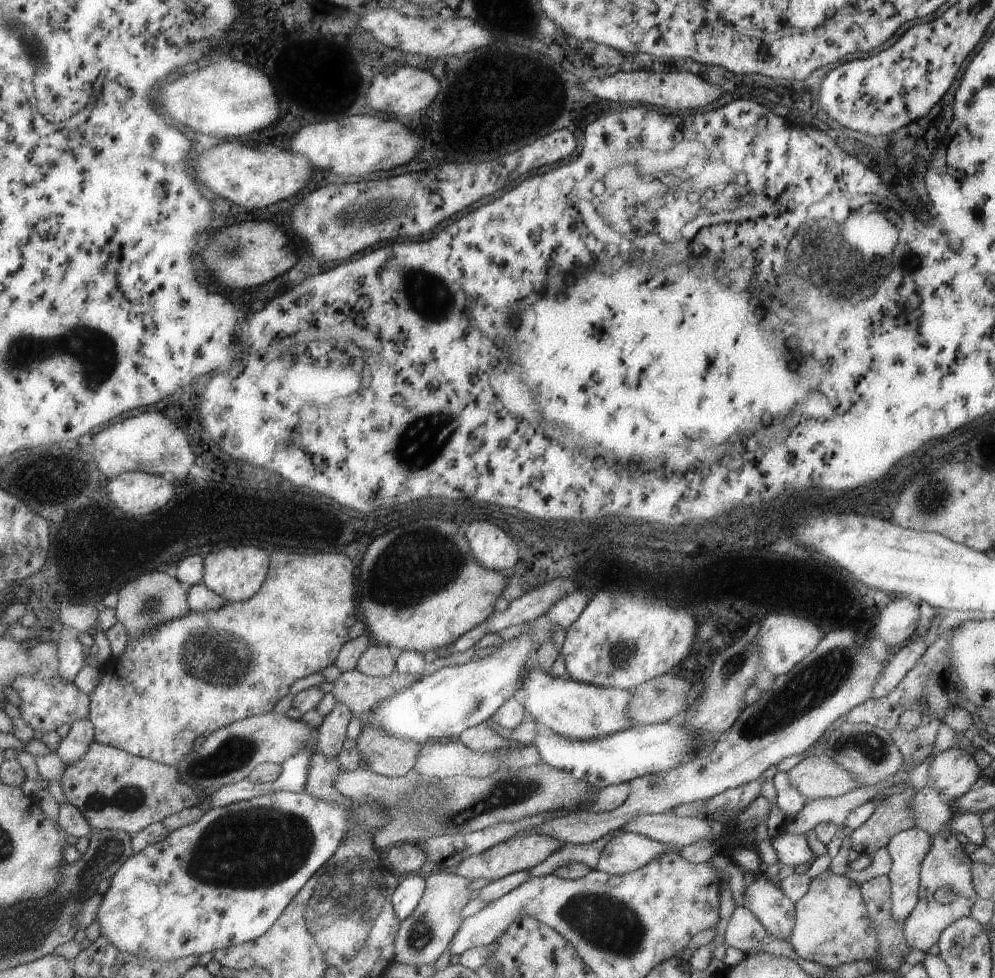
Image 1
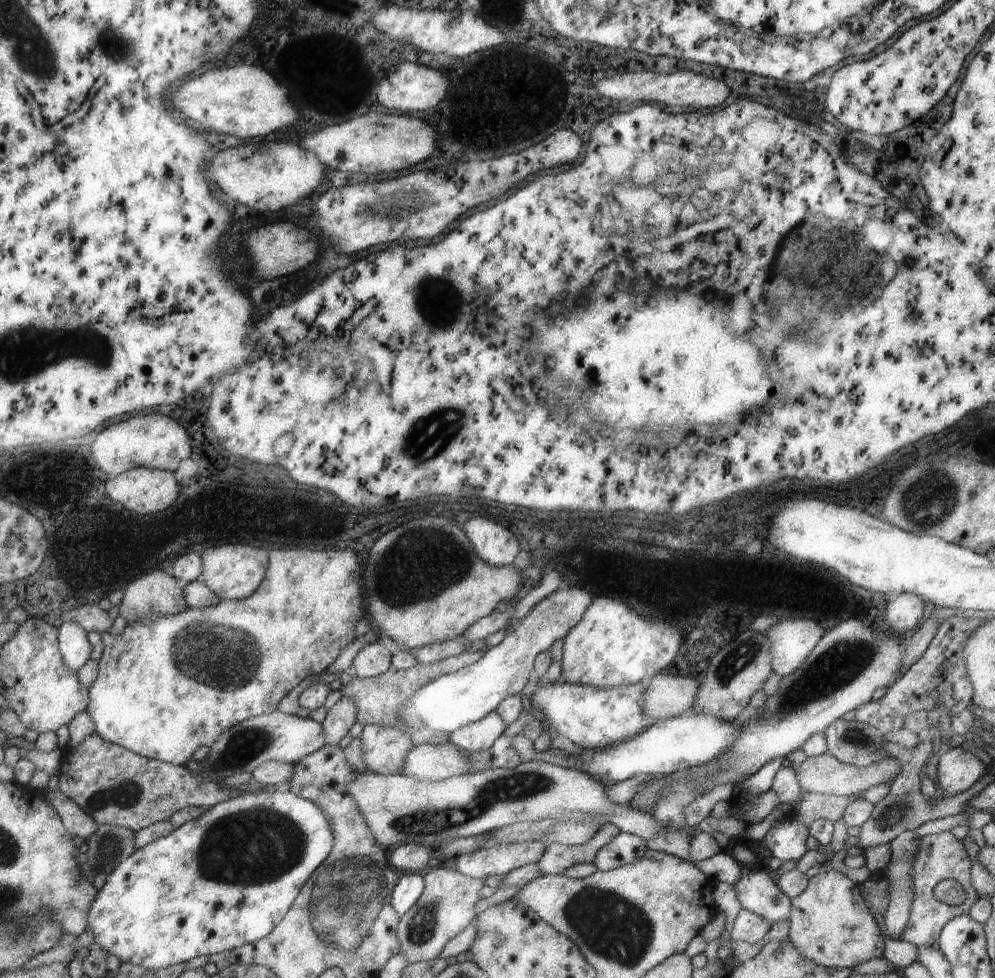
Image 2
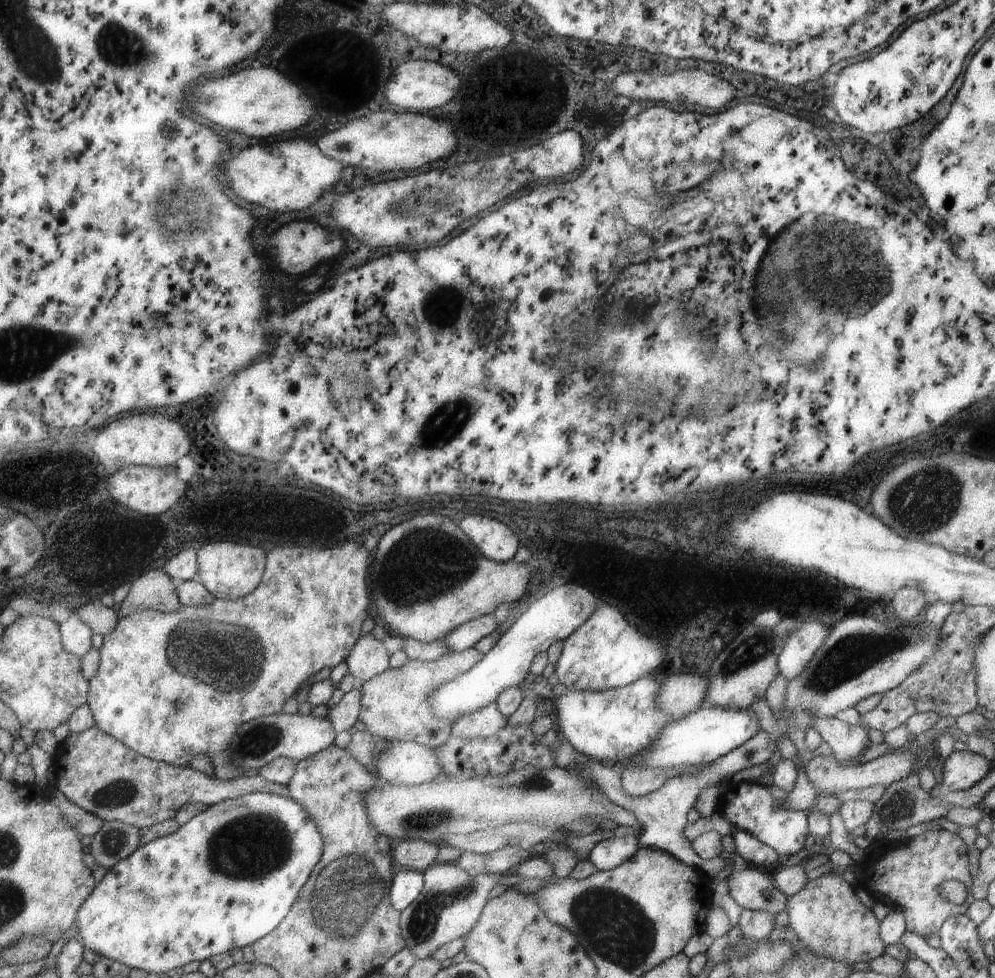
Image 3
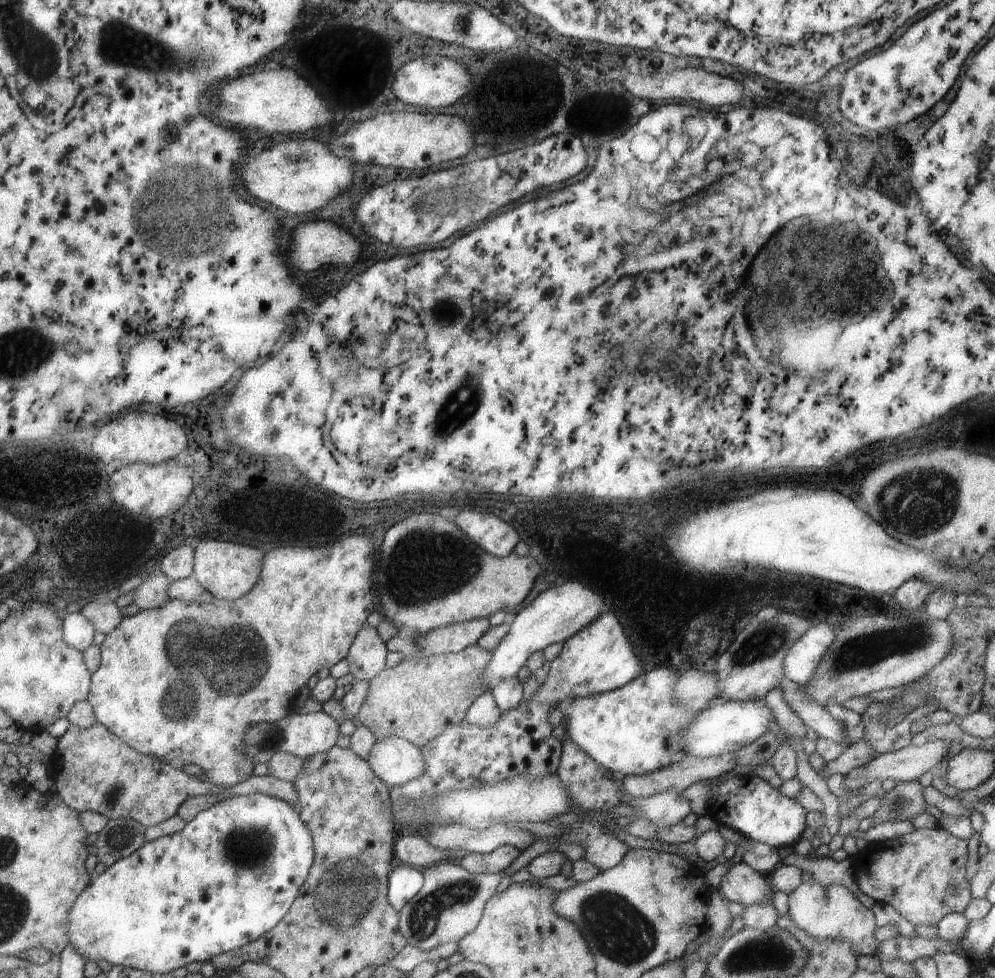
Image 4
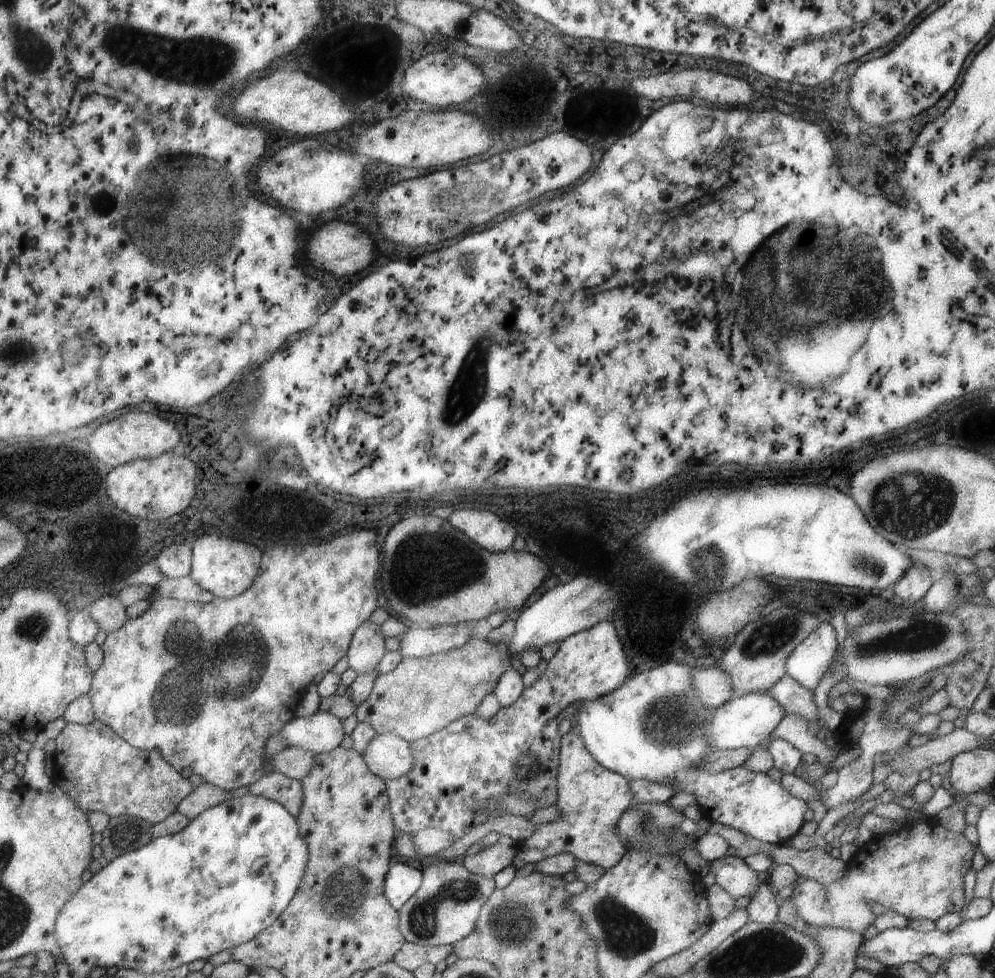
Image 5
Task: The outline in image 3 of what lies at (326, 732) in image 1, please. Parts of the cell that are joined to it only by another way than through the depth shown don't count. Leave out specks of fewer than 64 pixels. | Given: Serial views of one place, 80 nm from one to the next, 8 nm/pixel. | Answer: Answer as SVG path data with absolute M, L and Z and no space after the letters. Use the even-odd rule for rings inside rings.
M355 684L351 690L343 693L342 698L328 709L326 717L330 720L334 734L347 731L358 720L360 713L360 690Z

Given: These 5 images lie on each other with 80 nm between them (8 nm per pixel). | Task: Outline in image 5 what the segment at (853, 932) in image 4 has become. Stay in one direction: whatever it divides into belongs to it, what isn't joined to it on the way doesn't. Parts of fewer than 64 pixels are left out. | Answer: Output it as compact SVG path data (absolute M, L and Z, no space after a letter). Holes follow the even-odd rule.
M923 817L916 821L907 822L903 824L899 829L893 829L892 831L887 831L886 833L877 834L875 838L872 838L869 842L866 842L865 845L861 845L856 853L848 860L845 872L843 873L842 878L838 878L833 882L822 885L820 882L817 882L813 879L805 879L801 884L796 884L793 888L790 897L793 899L797 914L800 918L803 919L808 925L814 927L839 927L844 929L849 929L855 932L858 932L862 936L862 930L865 927L871 926L874 918L876 916L871 912L869 907L869 902L877 902L881 904L888 910L893 910L896 913L902 914L906 919L917 919L917 918L928 918L929 920L934 921L936 918L939 918L943 913L959 913L965 906L964 904L964 880L962 879L966 872L971 868L971 858L978 848L971 844L963 836L963 833L955 834L954 832L948 831L946 828L943 828L935 819L929 817Z

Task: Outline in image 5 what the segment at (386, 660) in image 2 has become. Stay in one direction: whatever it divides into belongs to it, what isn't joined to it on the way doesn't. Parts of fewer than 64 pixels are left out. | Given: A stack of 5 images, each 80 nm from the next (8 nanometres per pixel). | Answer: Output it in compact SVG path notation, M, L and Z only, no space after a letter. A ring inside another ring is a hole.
M364 620L354 631L346 652L348 666L356 674L375 669L378 660L386 651L383 647L383 634L379 625Z

